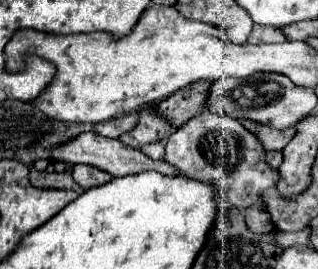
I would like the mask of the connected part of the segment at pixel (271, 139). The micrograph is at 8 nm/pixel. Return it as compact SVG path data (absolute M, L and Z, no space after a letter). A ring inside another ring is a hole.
M245 120L243 126L257 136L257 140L261 142L261 146L265 146L265 150L283 150L283 146L289 144L289 140L295 136L295 126L287 130L275 130L253 120Z

